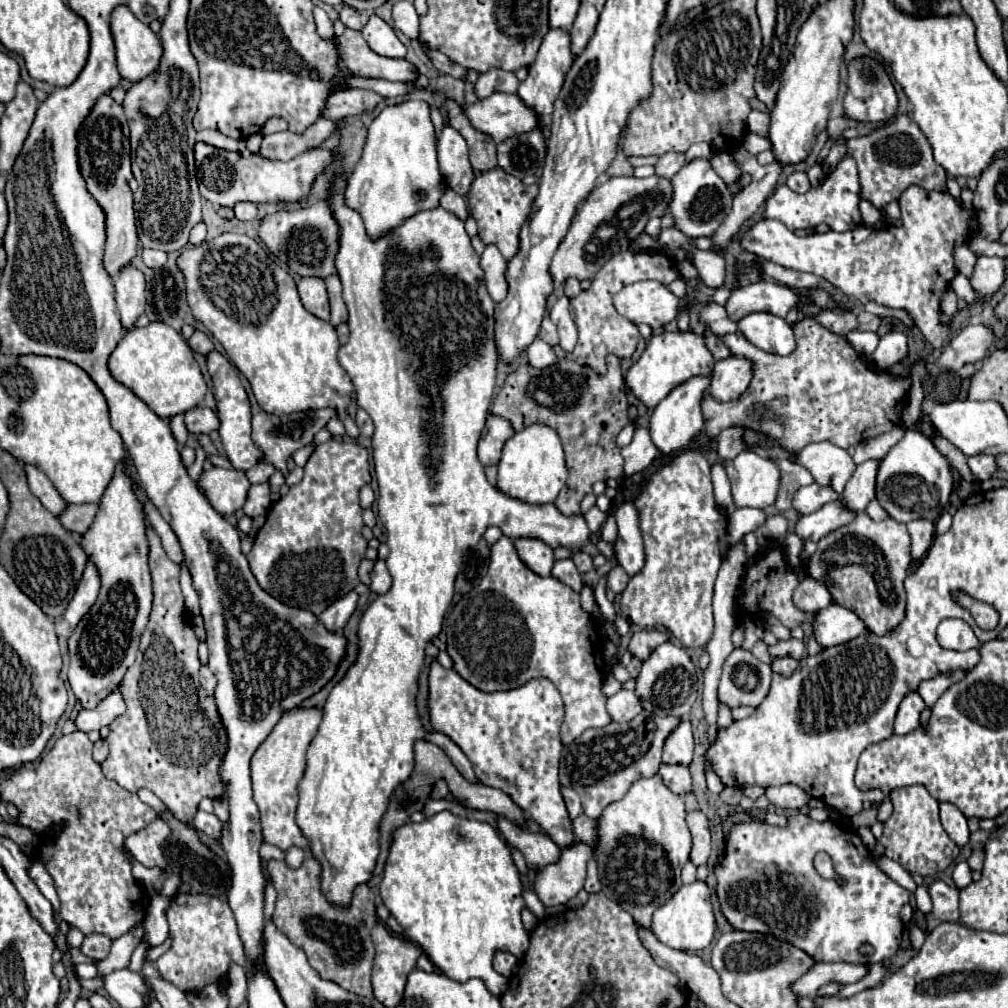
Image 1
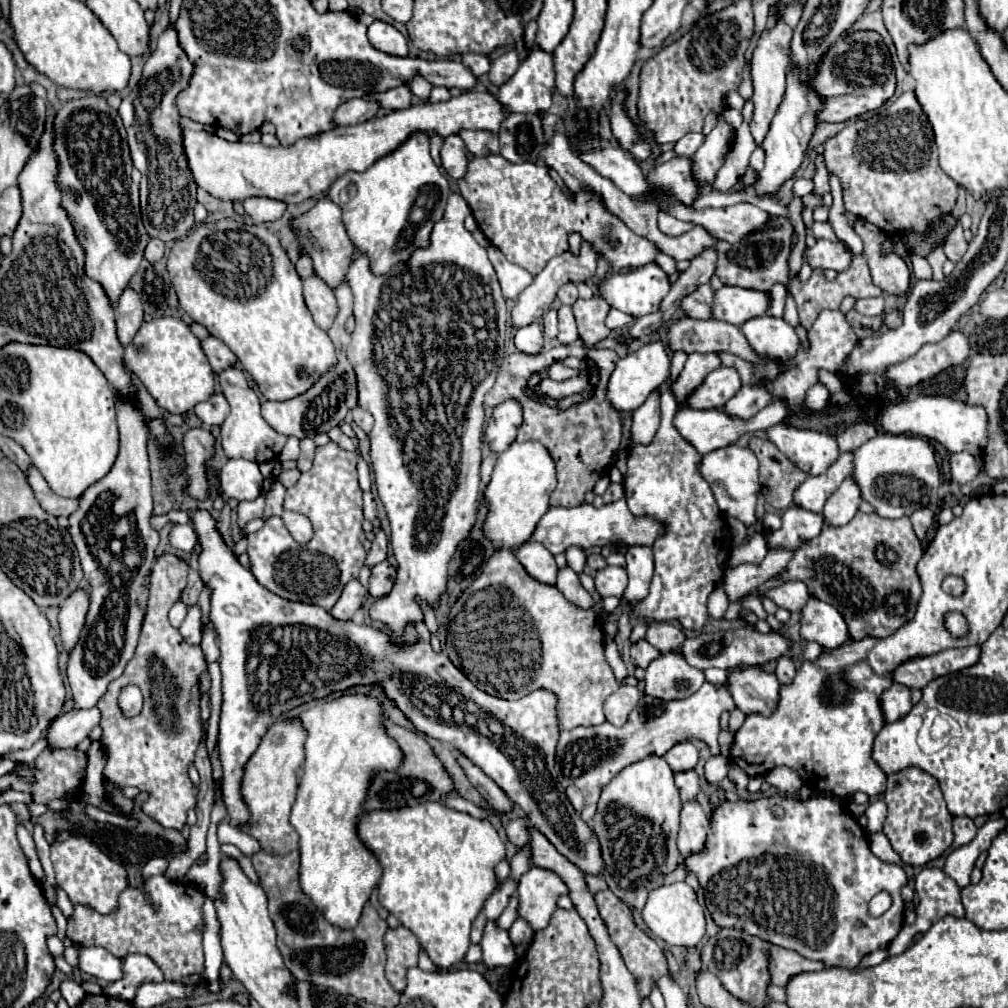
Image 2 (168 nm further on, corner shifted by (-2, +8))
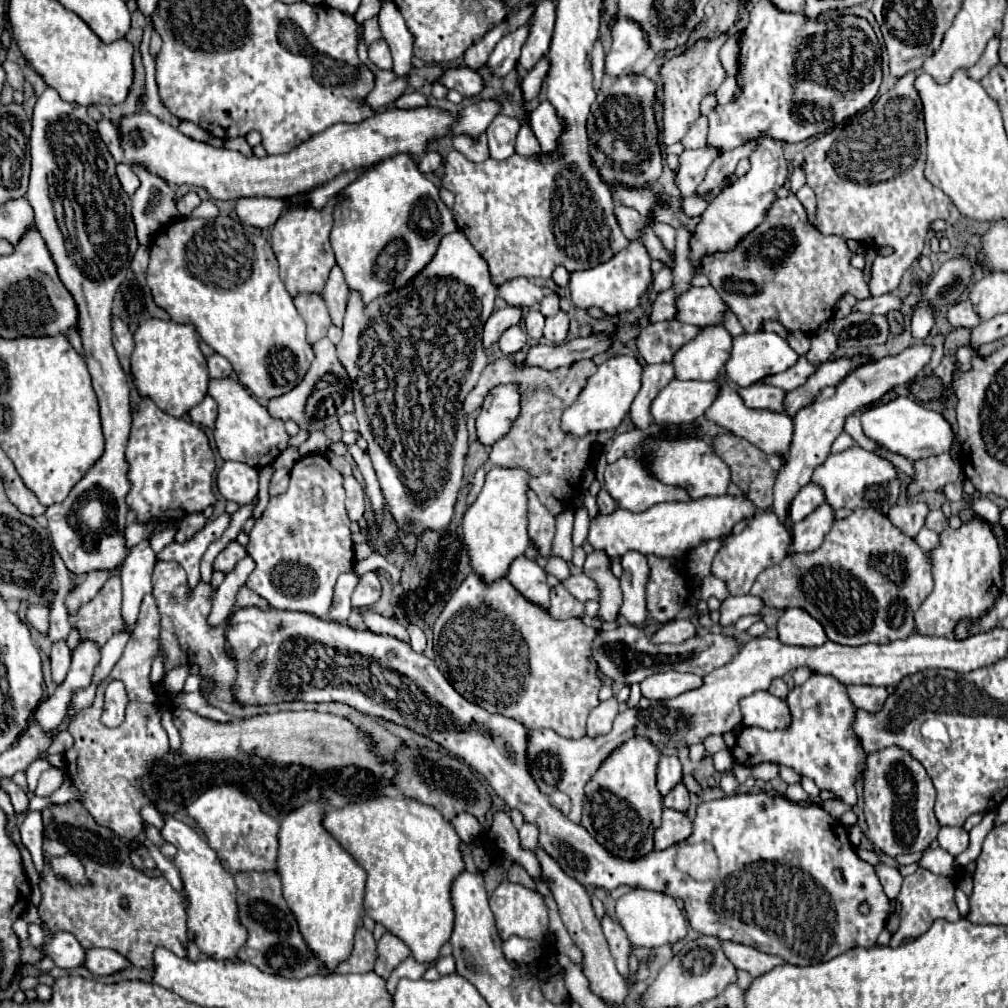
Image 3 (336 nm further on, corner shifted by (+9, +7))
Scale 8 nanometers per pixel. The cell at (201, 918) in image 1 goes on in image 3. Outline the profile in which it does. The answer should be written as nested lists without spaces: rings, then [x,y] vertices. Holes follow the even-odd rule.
[[[45,839],[43,851],[45,871],[39,883],[43,893],[39,915],[51,931],[67,931],[75,935],[85,949],[113,949],[141,969],[155,967],[153,953],[157,947],[165,947],[177,957],[187,957],[187,913],[181,895],[169,885],[165,877],[147,877],[145,873],[139,873],[127,865],[107,867],[91,859],[83,859],[91,883],[69,887],[67,883],[55,879],[55,875],[51,875],[51,867],[47,867],[47,859],[51,855],[67,853],[67,847]]]

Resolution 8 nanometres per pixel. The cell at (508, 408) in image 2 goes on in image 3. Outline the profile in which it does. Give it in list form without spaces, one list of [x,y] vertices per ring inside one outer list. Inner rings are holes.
[[[513,383],[497,385],[487,393],[487,399],[477,417],[477,437],[483,445],[495,445],[509,433],[519,415],[519,387]]]

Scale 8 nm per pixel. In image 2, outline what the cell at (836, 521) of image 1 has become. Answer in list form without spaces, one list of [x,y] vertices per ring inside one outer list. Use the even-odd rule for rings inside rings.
[[[790,506],[782,512],[782,526],[778,530],[766,532],[766,546],[768,550],[798,550],[798,546],[816,538],[822,526],[824,518],[820,514],[802,510],[798,506]]]

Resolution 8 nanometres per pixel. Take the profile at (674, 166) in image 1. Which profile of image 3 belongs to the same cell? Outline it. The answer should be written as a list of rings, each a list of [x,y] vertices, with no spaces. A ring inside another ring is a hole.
[[[699,117],[699,121],[681,139],[681,145],[685,149],[701,149],[707,145],[707,117]]]

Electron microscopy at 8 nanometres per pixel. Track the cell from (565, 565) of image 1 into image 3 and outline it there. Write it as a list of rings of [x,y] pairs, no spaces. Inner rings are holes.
[[[557,583],[551,589],[551,605],[549,613],[555,619],[569,619],[569,617],[583,617],[585,615],[585,605],[577,601],[565,587],[563,583]]]

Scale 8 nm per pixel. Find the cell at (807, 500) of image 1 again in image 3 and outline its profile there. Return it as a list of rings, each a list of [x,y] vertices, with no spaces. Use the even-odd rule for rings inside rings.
[[[807,483],[805,487],[801,487],[801,491],[795,495],[795,499],[791,501],[789,507],[789,517],[793,523],[805,519],[809,513],[813,513],[821,503],[825,501],[825,493],[823,487],[819,487],[817,483]]]

